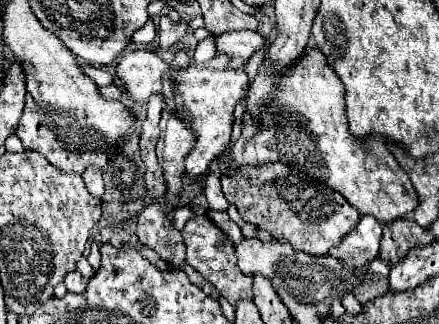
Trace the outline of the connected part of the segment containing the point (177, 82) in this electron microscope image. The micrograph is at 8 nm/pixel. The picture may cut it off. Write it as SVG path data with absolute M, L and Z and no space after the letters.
M138 48L132 52L124 52L120 62L116 64L116 78L120 78L122 88L134 102L146 104L152 94L160 94L166 108L170 108L180 120L184 120L194 130L196 142L190 154L186 156L186 176L190 180L204 176L208 172L210 162L226 150L232 134L234 108L240 102L248 82L244 68L224 70L224 66L220 66L222 60L226 62L226 56L216 56L214 60L204 64L192 64L192 70L174 68L166 64L156 52Z

